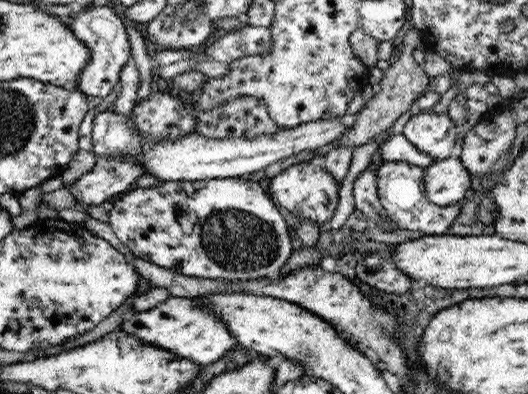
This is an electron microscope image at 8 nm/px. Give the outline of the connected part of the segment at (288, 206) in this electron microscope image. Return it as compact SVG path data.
M316 156L310 161L300 162L282 170L266 183L271 200L285 212L292 223L311 221L323 229L331 219L338 205L340 182L335 181L327 169L324 169L323 163L323 156Z

